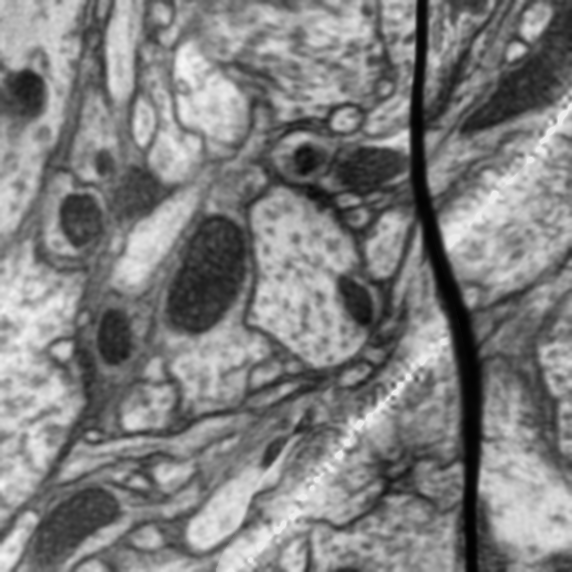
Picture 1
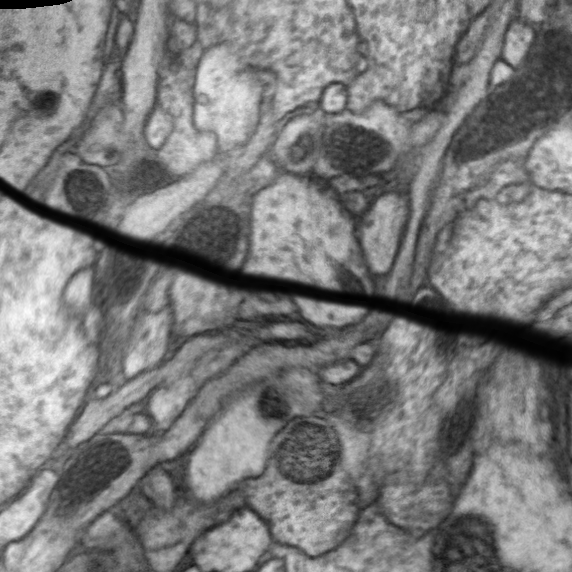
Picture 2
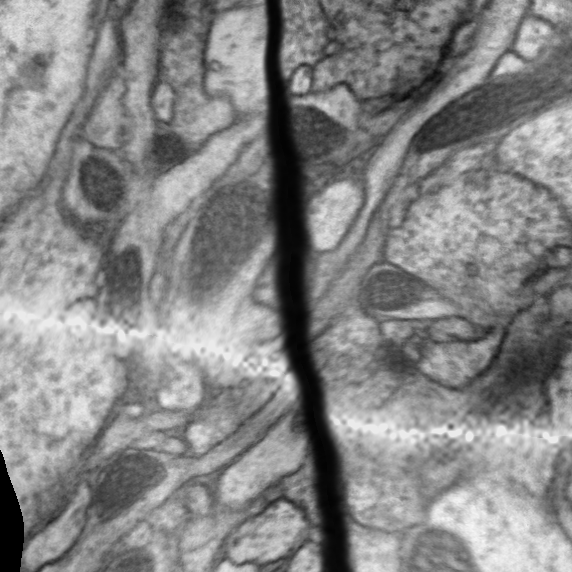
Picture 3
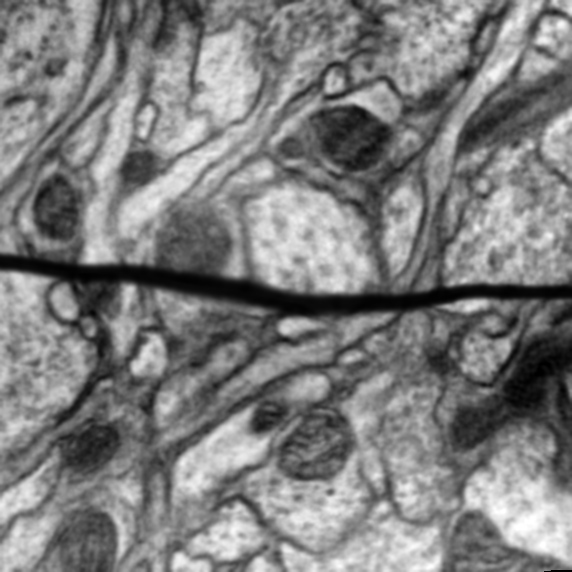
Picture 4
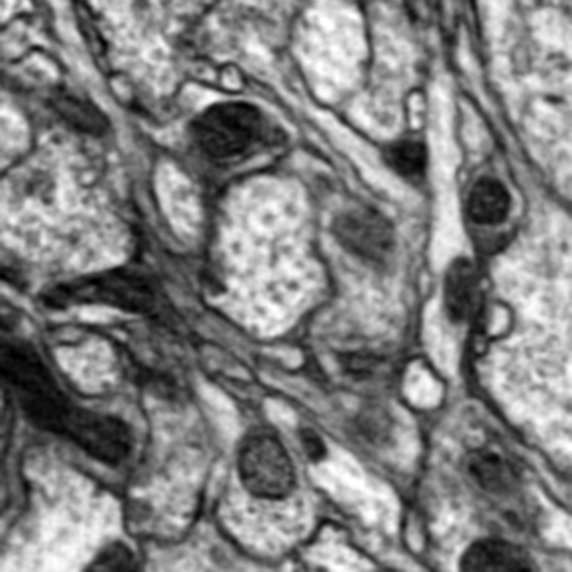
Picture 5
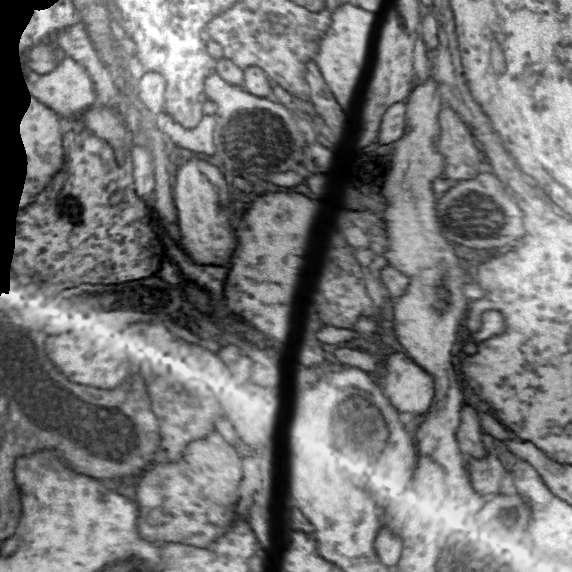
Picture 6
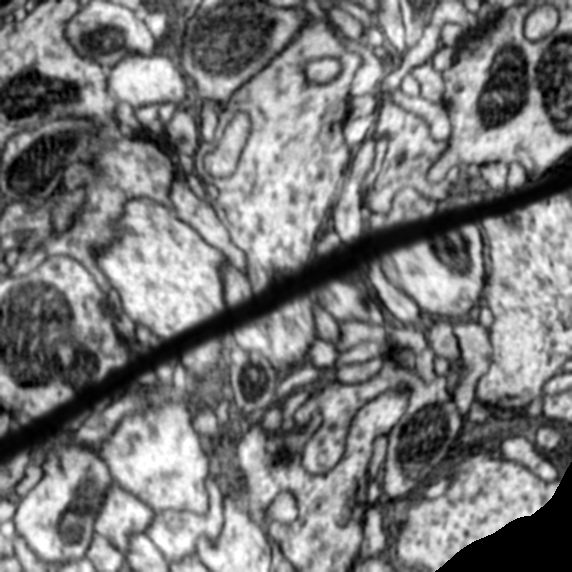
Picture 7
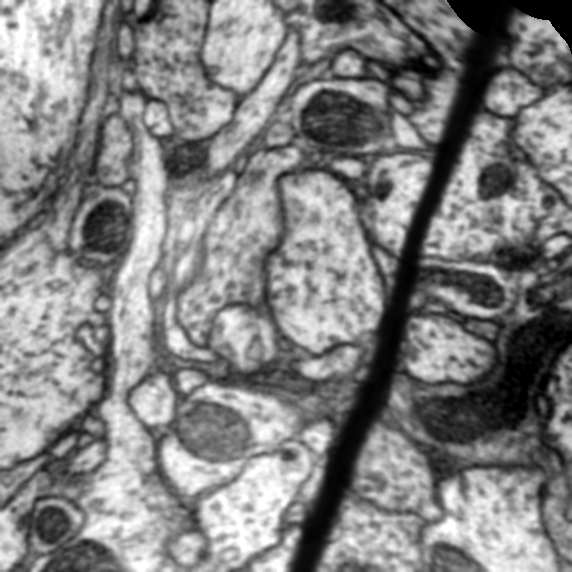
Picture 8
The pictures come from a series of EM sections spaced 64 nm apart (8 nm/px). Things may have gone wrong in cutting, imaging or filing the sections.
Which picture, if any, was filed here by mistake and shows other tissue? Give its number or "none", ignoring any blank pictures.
7

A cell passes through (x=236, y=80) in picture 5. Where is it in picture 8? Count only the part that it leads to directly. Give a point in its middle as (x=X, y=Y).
(x=350, y=65)

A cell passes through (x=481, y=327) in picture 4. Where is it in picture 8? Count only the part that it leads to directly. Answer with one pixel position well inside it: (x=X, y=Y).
(x=490, y=331)

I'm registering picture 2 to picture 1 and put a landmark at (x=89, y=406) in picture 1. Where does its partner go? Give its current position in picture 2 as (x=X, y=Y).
(x=99, y=360)

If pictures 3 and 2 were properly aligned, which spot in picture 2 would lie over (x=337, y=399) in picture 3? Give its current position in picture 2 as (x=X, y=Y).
(x=400, y=397)

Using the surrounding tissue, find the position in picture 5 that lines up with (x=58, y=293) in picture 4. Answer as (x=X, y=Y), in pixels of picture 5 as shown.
(x=501, y=310)

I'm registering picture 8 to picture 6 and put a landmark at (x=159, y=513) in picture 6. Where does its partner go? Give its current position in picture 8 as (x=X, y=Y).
(x=418, y=492)

